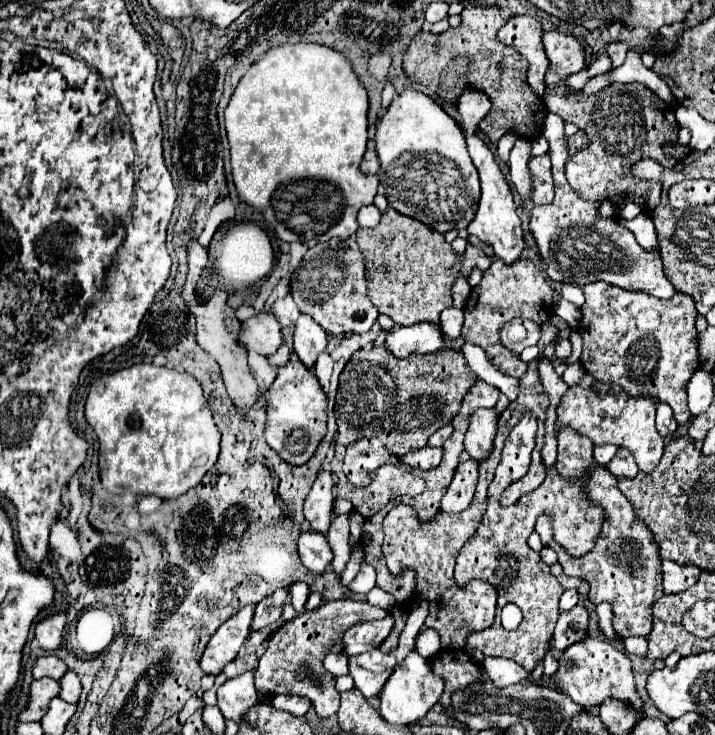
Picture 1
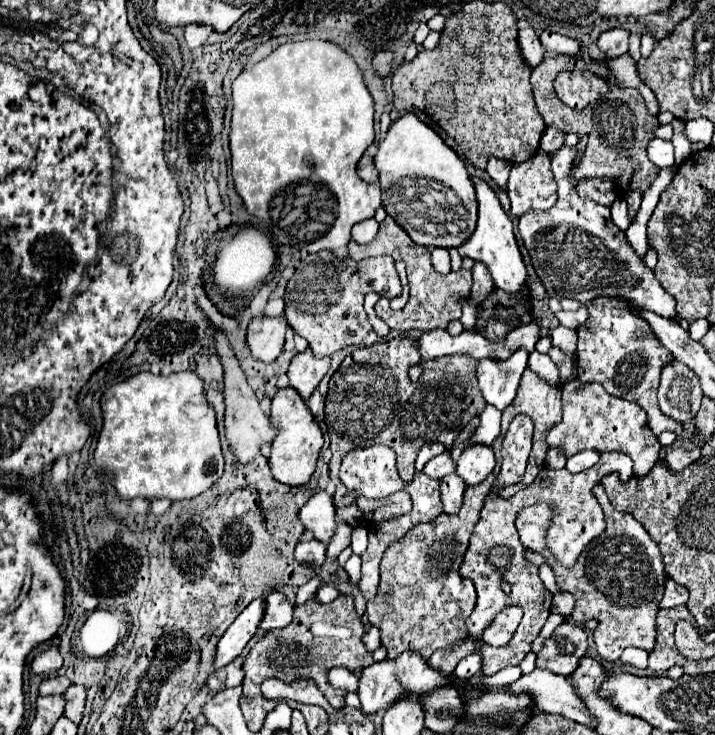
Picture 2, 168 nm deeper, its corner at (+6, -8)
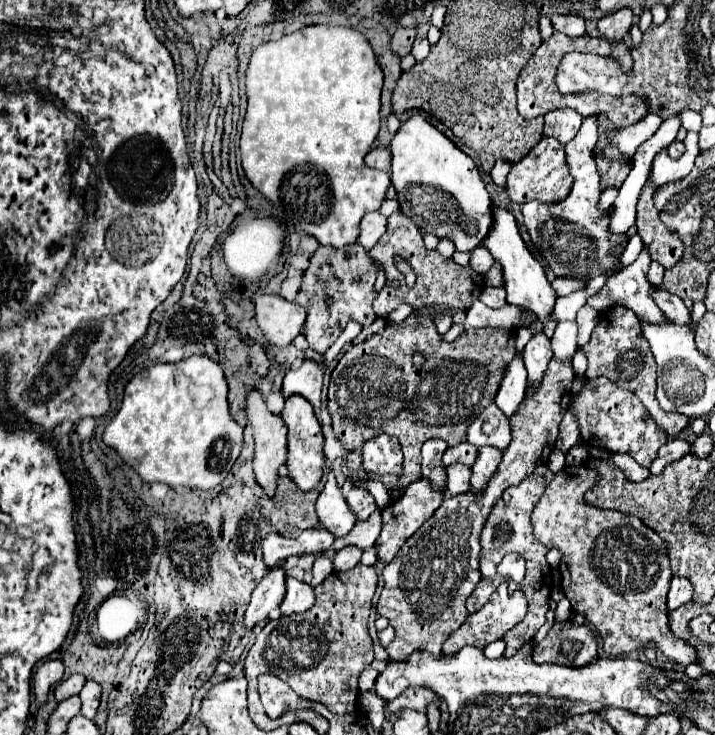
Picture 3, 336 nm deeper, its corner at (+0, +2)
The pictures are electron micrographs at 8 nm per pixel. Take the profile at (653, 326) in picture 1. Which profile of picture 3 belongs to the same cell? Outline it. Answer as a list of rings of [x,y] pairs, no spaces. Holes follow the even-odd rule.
[[[614,307],[614,309],[608,309],[606,313],[602,313],[600,319],[598,319],[598,325],[592,331],[590,341],[582,347],[582,351],[588,359],[586,377],[594,379],[594,377],[604,375],[612,383],[616,383],[618,387],[636,393],[636,397],[648,409],[650,417],[658,423],[658,427],[662,427],[666,431],[668,437],[676,437],[688,425],[686,415],[662,411],[662,407],[658,405],[658,401],[654,397],[654,391],[656,391],[656,359],[654,359],[650,345],[648,345],[644,333],[642,333],[638,317],[630,309]]]

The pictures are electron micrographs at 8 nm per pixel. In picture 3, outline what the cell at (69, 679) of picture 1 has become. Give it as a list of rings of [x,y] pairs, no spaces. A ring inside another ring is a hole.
[[[86,681],[86,685],[80,691],[80,699],[82,699],[80,713],[88,719],[94,719],[94,713],[100,703],[100,685],[96,681]]]

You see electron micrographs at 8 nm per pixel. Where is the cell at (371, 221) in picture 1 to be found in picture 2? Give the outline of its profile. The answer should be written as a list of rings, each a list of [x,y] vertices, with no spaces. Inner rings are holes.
[[[366,219],[352,227],[352,241],[364,245],[364,243],[370,243],[376,237],[376,233],[378,233],[376,219]]]

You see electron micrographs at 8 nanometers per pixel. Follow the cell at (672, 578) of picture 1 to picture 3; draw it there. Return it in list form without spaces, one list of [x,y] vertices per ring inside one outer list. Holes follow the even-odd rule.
[[[672,577],[672,585],[668,591],[668,609],[676,609],[688,601],[692,601],[692,583],[686,577]]]

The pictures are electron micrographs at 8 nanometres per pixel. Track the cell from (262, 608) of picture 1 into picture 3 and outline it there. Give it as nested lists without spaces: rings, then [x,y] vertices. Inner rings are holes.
[[[294,577],[286,579],[286,597],[280,603],[282,615],[292,615],[292,613],[302,613],[314,605],[314,591],[308,583],[298,581]]]

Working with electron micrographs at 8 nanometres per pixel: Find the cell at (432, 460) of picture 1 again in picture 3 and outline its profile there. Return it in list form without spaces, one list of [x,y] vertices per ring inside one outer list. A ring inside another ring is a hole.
[[[460,443],[456,447],[448,447],[444,457],[442,457],[442,463],[444,467],[452,465],[452,463],[462,463],[462,465],[468,465],[472,467],[474,461],[476,461],[476,455],[478,455],[478,449],[470,443]]]

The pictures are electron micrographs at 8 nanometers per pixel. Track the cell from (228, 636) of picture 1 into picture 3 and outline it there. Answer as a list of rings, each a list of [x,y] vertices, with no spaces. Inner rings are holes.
[[[274,567],[270,573],[264,575],[264,579],[256,585],[252,593],[252,601],[244,613],[244,627],[254,627],[262,623],[272,609],[276,609],[282,603],[286,585],[284,585],[284,569]]]

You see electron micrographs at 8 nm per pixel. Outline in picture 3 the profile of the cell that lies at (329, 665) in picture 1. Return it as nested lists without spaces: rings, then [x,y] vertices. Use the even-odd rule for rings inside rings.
[[[366,667],[366,669],[360,673],[360,689],[362,689],[362,691],[372,691],[376,677],[378,677],[378,671],[374,671],[372,667]]]

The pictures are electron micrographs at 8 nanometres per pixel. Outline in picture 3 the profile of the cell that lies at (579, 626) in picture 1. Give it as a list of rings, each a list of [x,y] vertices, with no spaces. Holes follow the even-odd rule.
[[[572,621],[554,623],[542,643],[534,649],[532,659],[542,663],[582,667],[596,657],[598,639],[586,625],[576,625]]]

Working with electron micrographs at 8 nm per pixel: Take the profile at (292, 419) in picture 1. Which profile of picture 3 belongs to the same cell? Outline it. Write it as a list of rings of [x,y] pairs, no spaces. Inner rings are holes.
[[[290,395],[286,399],[284,411],[282,411],[282,419],[288,427],[288,459],[286,459],[286,467],[290,473],[290,479],[302,489],[302,491],[310,491],[316,487],[316,483],[322,477],[324,471],[324,437],[322,437],[322,429],[320,423],[314,415],[312,405],[302,399],[300,395]]]

